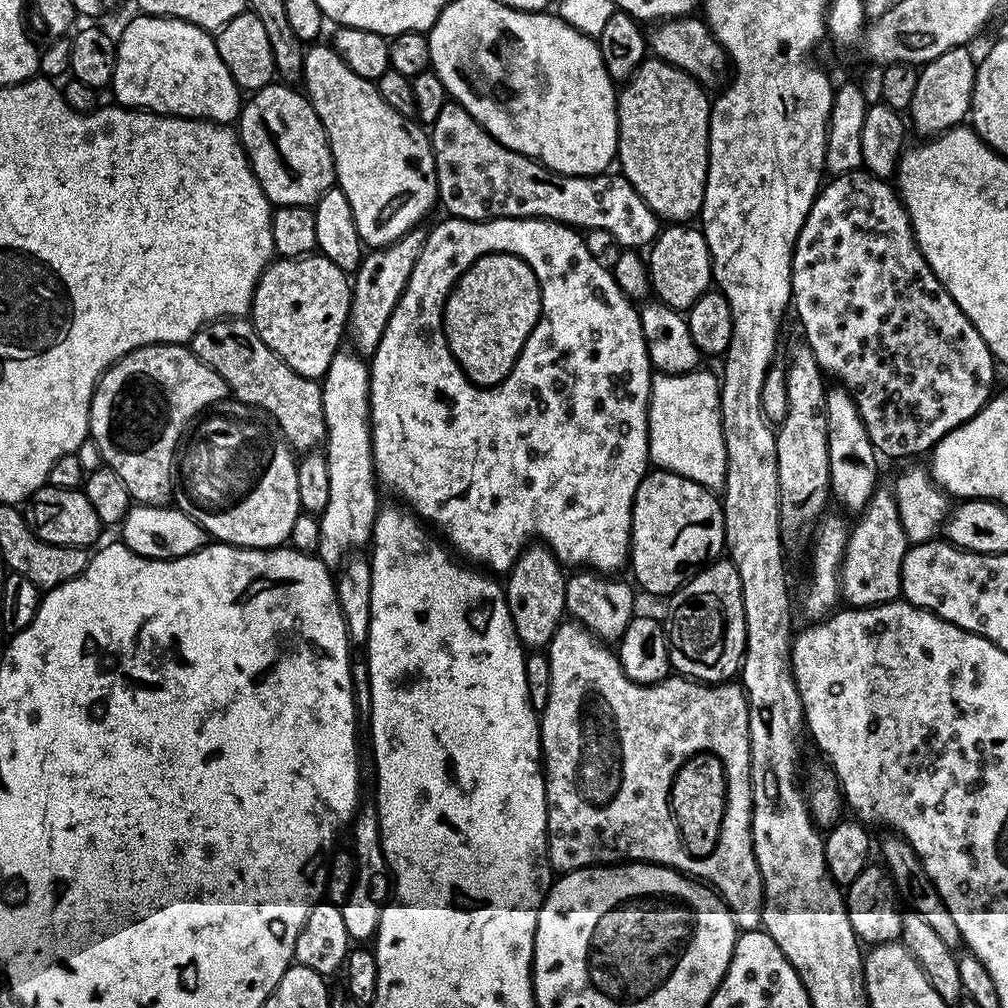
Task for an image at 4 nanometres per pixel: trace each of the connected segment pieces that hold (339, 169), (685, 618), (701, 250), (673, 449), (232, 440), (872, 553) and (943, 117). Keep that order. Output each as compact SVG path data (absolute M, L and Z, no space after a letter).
M320 43L305 51L302 88L324 123L336 167L335 183L350 202L361 241L372 250L386 248L404 239L432 207L437 207L432 141L419 123L411 124L405 113L395 112L382 99L373 81L354 74L335 48Z
M721 558L700 569L681 588L671 593L668 604L668 620L663 621L664 635L668 637L668 662L679 675L698 680L702 684L723 684L739 673L744 663L746 642L746 618L742 606L742 582L731 559Z
M676 222L665 227L660 235L652 241L646 256L648 265L648 282L655 299L666 307L677 310L691 308L698 298L713 287L712 256L706 246L706 238L699 227L685 226Z
M695 370L676 375L656 374L648 401L648 459L657 469L690 478L709 490L723 489L726 482L726 442L720 421L720 381L717 373Z
M235 398L219 400L211 408L205 408L202 416L208 419L204 428L198 429L193 436L183 437L174 461L175 507L194 518L213 541L221 544L236 544L240 548L283 545L290 530L294 530L294 518L300 516L302 509L298 502L298 460L280 433L280 427L272 423L261 408Z
M877 487L875 494L870 498L868 507L859 513L857 520L860 521L851 525L848 545L840 563L840 595L843 603L846 602L845 605L853 608L866 608L895 601L901 595L902 562L910 547L898 514L895 491L891 487Z
M967 47L951 48L919 69L918 86L914 90L912 124L924 138L936 138L963 125L972 111L972 91L976 88L977 61L972 61Z

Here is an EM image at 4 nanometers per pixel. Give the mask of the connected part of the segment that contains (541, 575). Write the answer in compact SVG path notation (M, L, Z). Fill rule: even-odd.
M529 546L521 552L514 566L506 574L506 583L503 585L514 630L521 644L528 650L547 649L548 643L554 638L554 630L558 630L558 626L566 616L565 569L552 553L551 548L536 547L540 548Z

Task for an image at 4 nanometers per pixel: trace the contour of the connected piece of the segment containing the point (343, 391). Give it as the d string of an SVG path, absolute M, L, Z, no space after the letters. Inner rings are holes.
M341 350L334 354L326 374L322 377L322 406L326 418L326 434L322 451L330 470L330 498L326 510L319 513L320 561L329 566L341 563L363 544L371 541L376 531L376 513L382 507L376 493L378 481L372 457L372 425L368 418L369 361L355 350Z

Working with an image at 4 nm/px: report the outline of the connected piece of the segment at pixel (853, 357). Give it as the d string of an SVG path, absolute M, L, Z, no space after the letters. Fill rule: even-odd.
M867 170L832 176L828 181L821 187L816 201L813 202L796 249L792 251L792 300L794 312L796 308L796 316L804 327L803 339L810 346L814 358L818 358L821 370L852 395L858 414L866 426L866 434L881 457L916 456L919 452L931 453L934 445L947 432L962 426L987 406L994 395L992 383L996 380L997 361L986 346L982 334L978 334L970 318L966 318L966 314L954 302L954 298L950 298L950 294L944 289L934 270L930 270L926 258L916 245L912 220L908 217L908 209L904 207L904 201L900 199L897 189L895 187L892 189L890 186L892 184L887 179L880 179Z

